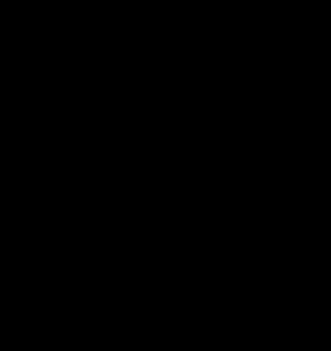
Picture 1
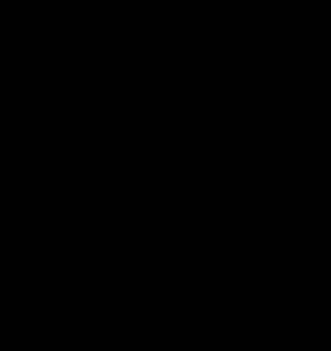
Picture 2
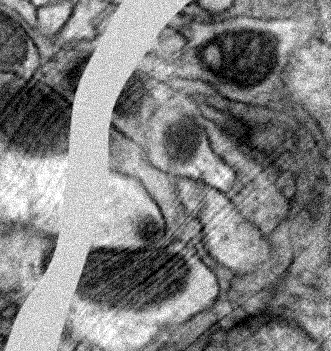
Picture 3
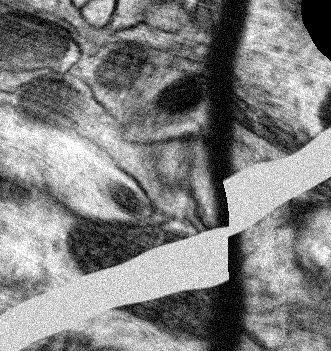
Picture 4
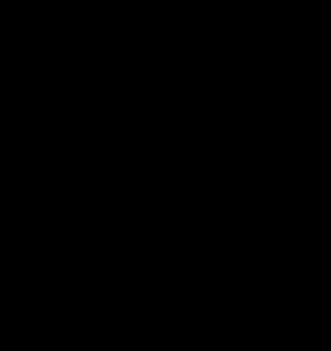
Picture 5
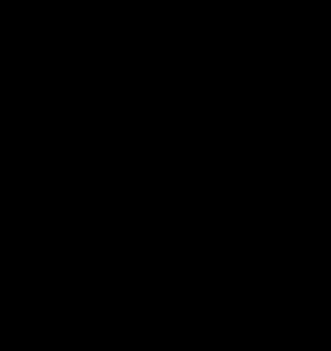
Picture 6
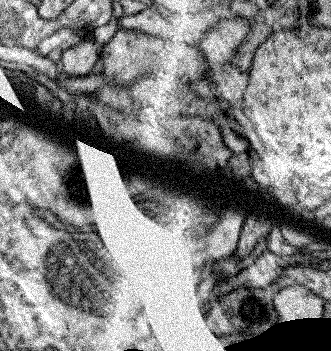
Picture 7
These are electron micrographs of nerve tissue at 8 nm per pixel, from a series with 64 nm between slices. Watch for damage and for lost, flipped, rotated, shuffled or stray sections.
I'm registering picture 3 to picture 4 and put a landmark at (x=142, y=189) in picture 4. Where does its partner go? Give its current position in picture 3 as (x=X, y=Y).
(x=161, y=215)

